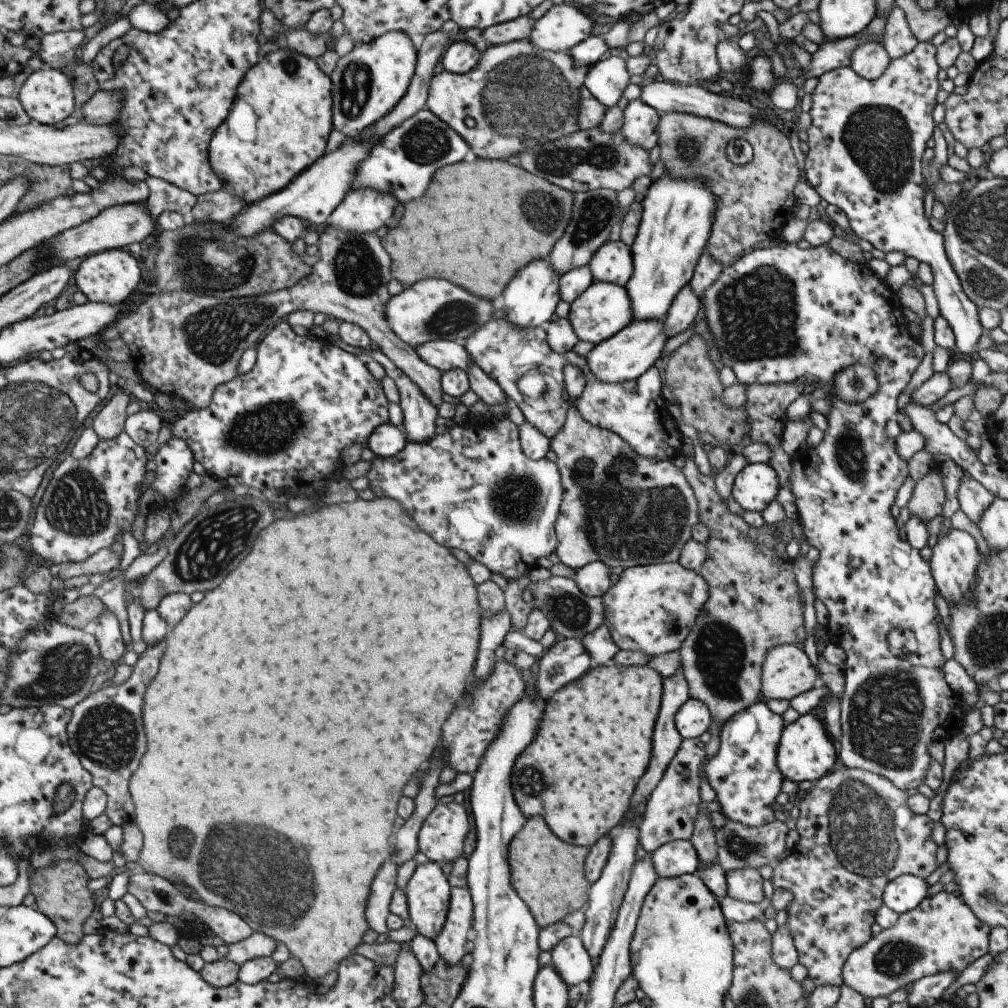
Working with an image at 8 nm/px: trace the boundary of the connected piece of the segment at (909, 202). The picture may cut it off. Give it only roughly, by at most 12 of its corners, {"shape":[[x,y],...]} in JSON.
{"shape":[[936,48],[811,93],[807,182],[932,270],[954,346],[985,330],[923,216]]}

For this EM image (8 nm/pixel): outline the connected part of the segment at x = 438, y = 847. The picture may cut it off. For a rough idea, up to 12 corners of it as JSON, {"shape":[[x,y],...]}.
{"shape":[[436,804],[417,833],[435,864],[461,855],[469,820],[462,804]]}

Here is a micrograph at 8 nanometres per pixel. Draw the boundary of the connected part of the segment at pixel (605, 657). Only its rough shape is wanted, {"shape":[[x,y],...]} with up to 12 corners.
{"shape":[[605,624],[581,640],[591,668],[607,666],[619,650]]}

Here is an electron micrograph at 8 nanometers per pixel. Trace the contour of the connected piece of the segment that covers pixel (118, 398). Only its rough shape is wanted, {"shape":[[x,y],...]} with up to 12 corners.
{"shape":[[112,392],[91,422],[100,440],[115,438],[128,417],[127,394]]}

